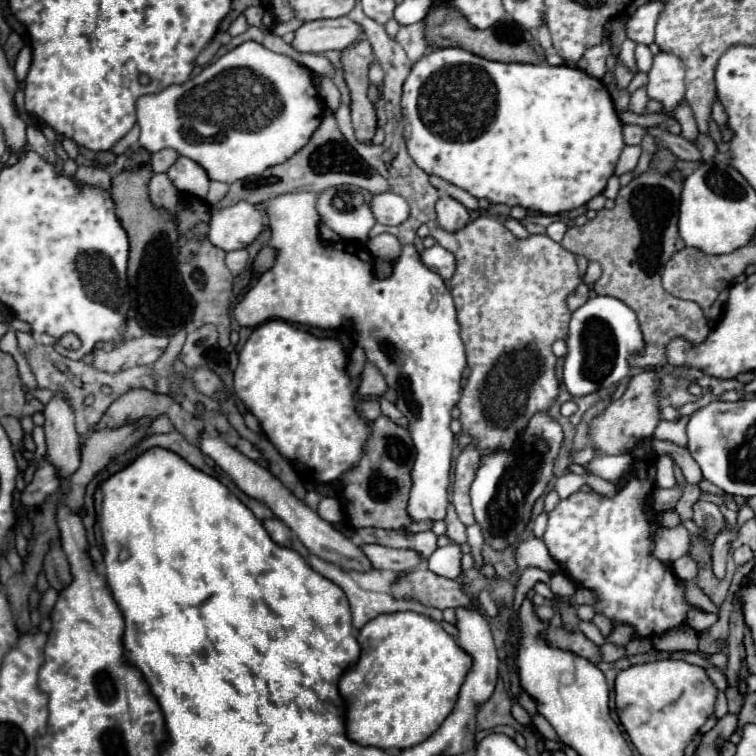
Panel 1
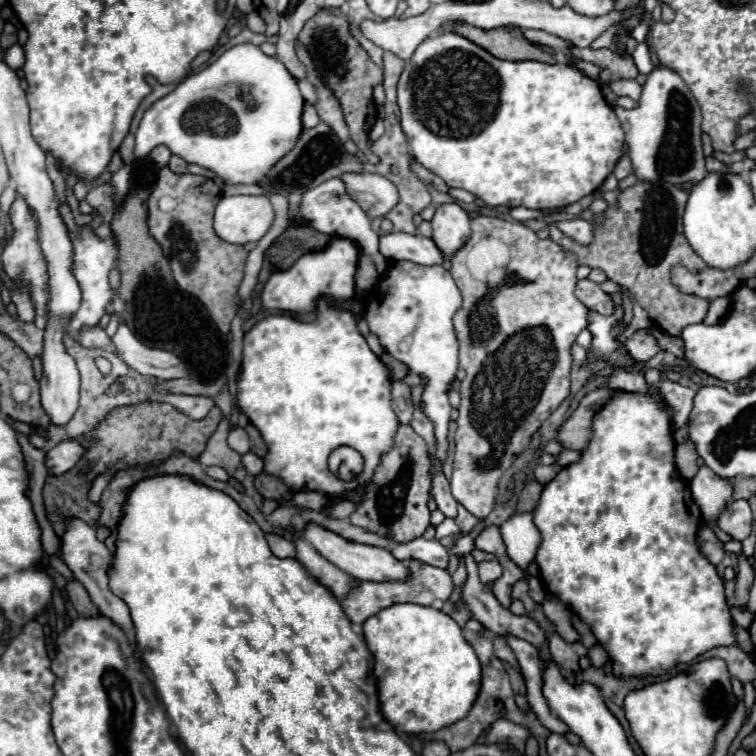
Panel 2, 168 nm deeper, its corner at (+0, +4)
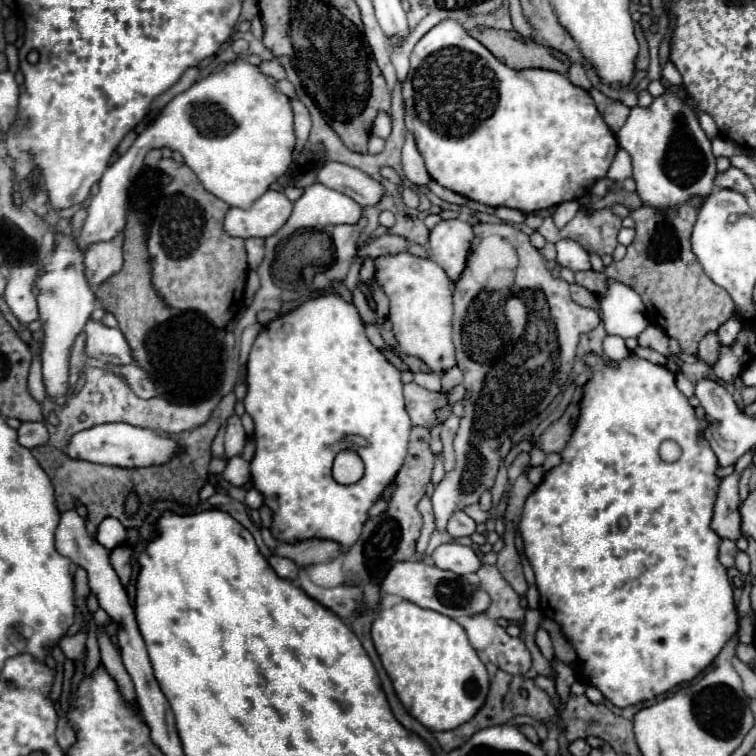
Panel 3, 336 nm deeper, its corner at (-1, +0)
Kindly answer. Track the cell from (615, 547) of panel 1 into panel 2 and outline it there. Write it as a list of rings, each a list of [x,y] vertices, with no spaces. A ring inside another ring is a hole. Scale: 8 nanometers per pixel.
[[[649,386],[647,394],[641,392],[617,392],[615,398],[609,398],[603,404],[603,410],[595,414],[593,418],[593,436],[587,444],[587,450],[581,452],[581,458],[565,468],[559,470],[559,474],[543,486],[543,492],[539,496],[539,502],[533,510],[533,522],[537,530],[541,532],[541,544],[535,554],[535,562],[539,566],[541,578],[545,582],[545,588],[549,594],[553,594],[561,604],[571,608],[585,624],[591,626],[593,636],[597,642],[605,648],[609,654],[609,660],[613,662],[613,674],[621,678],[637,676],[661,676],[675,668],[677,664],[687,664],[695,660],[697,656],[705,654],[707,650],[713,650],[717,646],[737,646],[735,638],[735,622],[731,618],[731,610],[725,600],[725,586],[723,580],[717,574],[717,568],[699,552],[697,542],[697,530],[701,526],[701,510],[691,498],[691,490],[687,480],[677,476],[675,466],[675,442],[673,442],[673,410],[667,406],[667,402],[661,398],[657,386]]]

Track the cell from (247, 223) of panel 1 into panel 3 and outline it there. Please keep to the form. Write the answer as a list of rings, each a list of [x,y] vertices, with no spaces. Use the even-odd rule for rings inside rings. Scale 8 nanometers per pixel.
[[[268,190],[250,208],[230,208],[224,232],[234,238],[268,238],[278,232],[292,212],[292,202],[276,190]]]

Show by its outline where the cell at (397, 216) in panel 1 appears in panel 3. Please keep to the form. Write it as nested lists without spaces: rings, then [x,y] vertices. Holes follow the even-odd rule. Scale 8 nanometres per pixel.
[[[328,162],[328,166],[324,166],[324,170],[320,170],[320,184],[350,196],[362,208],[376,206],[386,192],[384,186],[378,180],[374,180],[372,176],[364,174],[358,168],[340,164],[340,162]]]

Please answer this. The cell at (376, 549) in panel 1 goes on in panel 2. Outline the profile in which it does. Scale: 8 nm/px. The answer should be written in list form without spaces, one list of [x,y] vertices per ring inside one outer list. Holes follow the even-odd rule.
[[[415,538],[407,544],[397,544],[393,550],[393,556],[397,560],[421,560],[425,564],[437,566],[437,568],[447,568],[449,566],[449,550],[441,546],[437,540],[427,540],[427,538]]]

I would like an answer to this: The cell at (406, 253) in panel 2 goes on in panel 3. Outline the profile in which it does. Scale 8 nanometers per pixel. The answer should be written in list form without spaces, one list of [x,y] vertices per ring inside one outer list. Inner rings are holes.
[[[384,234],[382,238],[374,240],[372,244],[366,242],[360,250],[362,256],[372,256],[372,258],[388,256],[388,254],[400,254],[400,252],[408,252],[408,254],[414,254],[414,256],[420,256],[420,258],[430,258],[430,254],[424,246],[412,244],[404,236],[394,236],[394,234]]]

